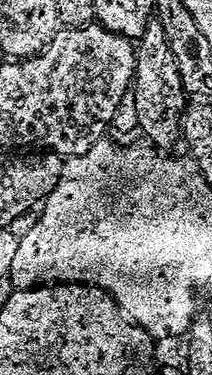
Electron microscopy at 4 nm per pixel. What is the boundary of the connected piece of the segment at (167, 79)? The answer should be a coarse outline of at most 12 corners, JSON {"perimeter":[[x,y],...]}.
{"perimeter":[[162,24],[135,47],[138,130],[168,148],[182,134],[182,76]]}

